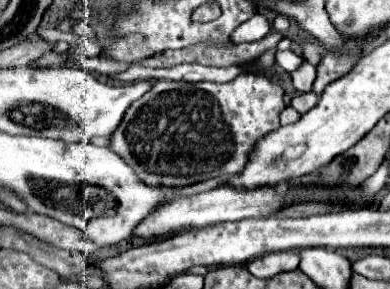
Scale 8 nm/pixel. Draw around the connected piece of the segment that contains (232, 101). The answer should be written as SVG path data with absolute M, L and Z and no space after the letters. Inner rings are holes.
M253 72L241 74L227 84L175 84L159 80L153 82L149 92L131 104L123 124L117 128L115 136L111 136L111 150L123 156L127 164L147 180L147 184L189 186L217 176L235 176L249 162L255 144L271 130L279 128L279 114L285 108L283 94L281 86L275 86L263 74Z

